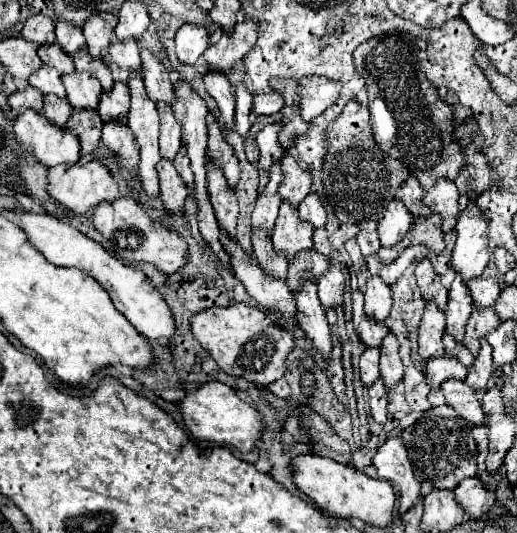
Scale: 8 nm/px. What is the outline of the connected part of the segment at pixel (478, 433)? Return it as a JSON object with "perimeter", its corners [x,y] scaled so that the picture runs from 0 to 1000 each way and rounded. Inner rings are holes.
{"perimeter":[[[925,799],[925,803],[913,803],[913,818],[925,833],[925,893],[940,882],[940,852],[944,852],[944,807],[940,799]]]}

